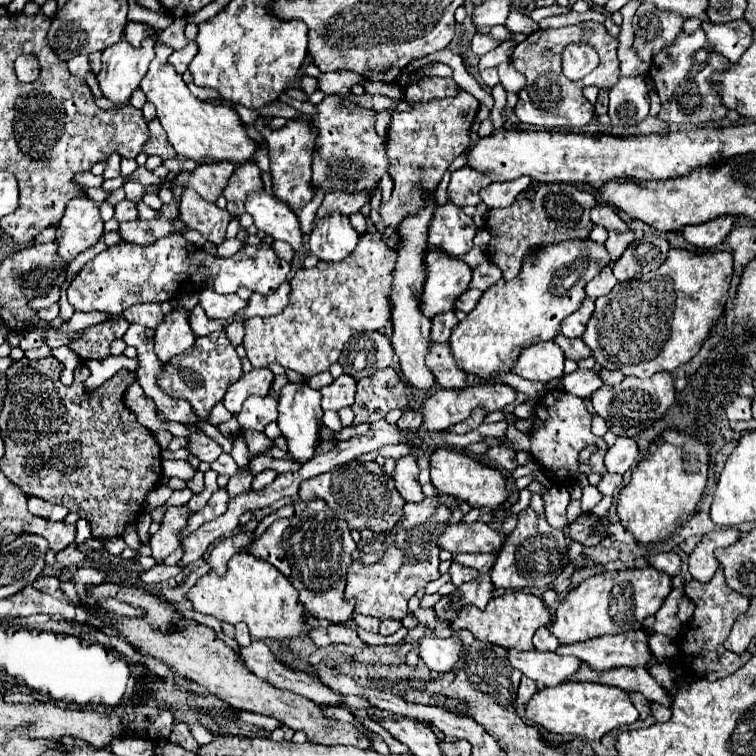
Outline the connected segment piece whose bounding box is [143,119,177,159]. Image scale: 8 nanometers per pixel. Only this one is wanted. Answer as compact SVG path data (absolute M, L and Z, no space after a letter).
M153 119L149 123L149 131L151 131L151 139L145 143L143 151L149 155L159 155L161 159L173 159L177 153L175 153L173 145L167 141L167 133L163 133L159 119Z

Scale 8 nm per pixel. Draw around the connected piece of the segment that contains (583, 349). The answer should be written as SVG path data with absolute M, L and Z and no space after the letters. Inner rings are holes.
M559 333L559 337L553 339L565 353L565 357L573 359L573 361L579 361L579 359L585 359L585 357L591 357L591 353L587 351L587 345L583 345L581 339L567 339Z

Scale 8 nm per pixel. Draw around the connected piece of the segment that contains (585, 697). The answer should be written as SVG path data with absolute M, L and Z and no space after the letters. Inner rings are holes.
M561 683L537 691L525 705L525 717L551 733L571 733L593 741L621 725L631 725L635 719L639 719L639 711L633 707L629 693L623 689L611 689L595 683Z

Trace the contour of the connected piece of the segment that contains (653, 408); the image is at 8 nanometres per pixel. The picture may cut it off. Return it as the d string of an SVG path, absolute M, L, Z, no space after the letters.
M655 373L651 379L635 379L635 377L625 377L619 385L609 387L603 385L597 389L591 397L591 403L601 415L609 427L611 433L619 437L635 437L639 431L651 427L657 419L665 415L665 411L675 403L675 387L673 387L673 377L669 373Z

